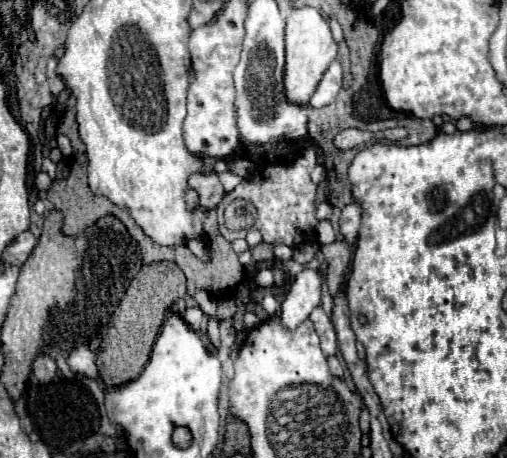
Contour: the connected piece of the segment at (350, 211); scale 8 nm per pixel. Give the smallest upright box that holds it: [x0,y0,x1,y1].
[340,200,362,244]

